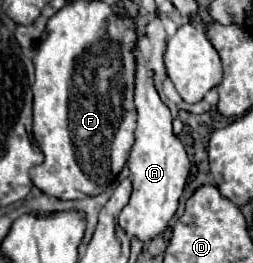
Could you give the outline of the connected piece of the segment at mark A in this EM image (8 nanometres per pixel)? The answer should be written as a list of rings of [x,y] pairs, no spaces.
[[[136,32],[136,44],[132,52],[136,58],[134,106],[138,112],[138,128],[136,128],[136,142],[128,154],[128,168],[134,190],[130,202],[124,206],[124,210],[118,216],[118,224],[126,230],[128,236],[134,236],[138,240],[152,240],[166,230],[168,222],[178,210],[178,200],[184,192],[190,174],[190,160],[182,142],[172,132],[172,114],[154,86],[154,72],[146,68],[138,40],[140,34]]]

